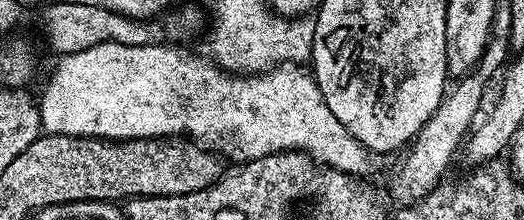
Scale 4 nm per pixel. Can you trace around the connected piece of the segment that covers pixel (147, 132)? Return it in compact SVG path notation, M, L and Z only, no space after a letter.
M115 42L96 44L96 48L84 48L75 54L59 57L57 61L58 67L42 98L40 96L42 130L47 134L103 140L185 136L223 155L231 154L241 160L301 150L303 154L309 154L315 163L351 176L378 174L385 166L395 165L393 153L381 154L370 150L351 136L348 128L332 116L311 71L298 64L276 66L265 74L235 76L209 57L196 58L185 54L182 48L169 45L125 46Z

